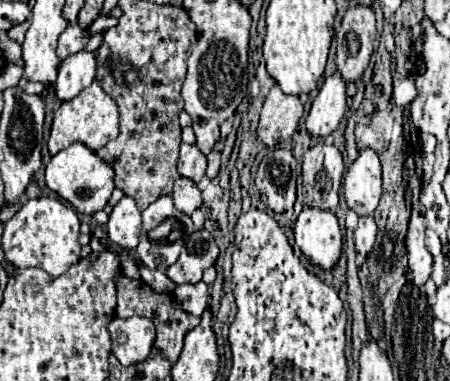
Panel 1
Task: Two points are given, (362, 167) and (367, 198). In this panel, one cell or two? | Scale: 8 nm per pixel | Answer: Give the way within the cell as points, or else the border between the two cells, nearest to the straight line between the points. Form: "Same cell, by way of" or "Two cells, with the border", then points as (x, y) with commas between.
Same cell, by way of (367, 183)

